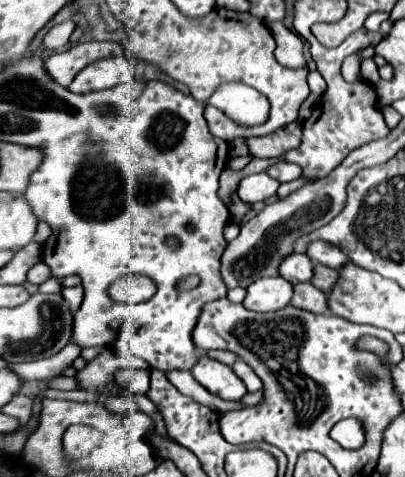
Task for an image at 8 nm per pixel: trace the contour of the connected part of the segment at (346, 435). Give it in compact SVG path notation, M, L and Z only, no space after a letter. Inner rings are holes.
M344 419L344 421L338 421L332 431L330 431L330 437L340 443L344 449L360 449L362 443L366 441L366 429L362 425L360 419Z

